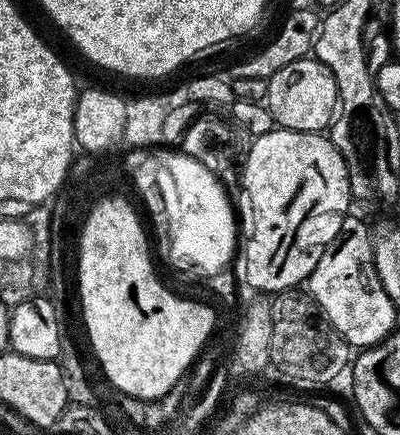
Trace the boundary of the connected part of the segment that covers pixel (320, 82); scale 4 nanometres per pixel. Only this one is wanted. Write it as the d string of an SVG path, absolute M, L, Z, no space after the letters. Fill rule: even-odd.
M313 57L292 61L292 65L284 65L284 69L266 80L264 102L281 130L325 132L333 124L340 107L336 77L332 77L328 65Z

